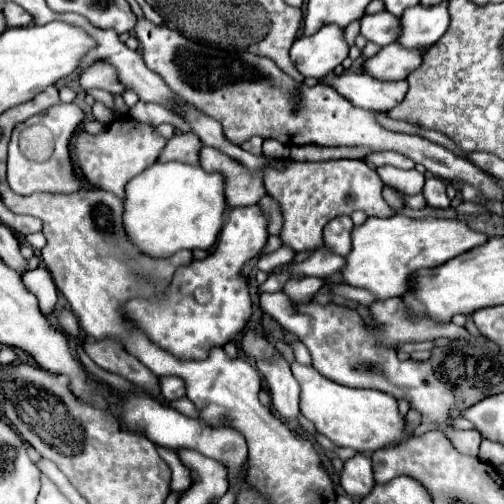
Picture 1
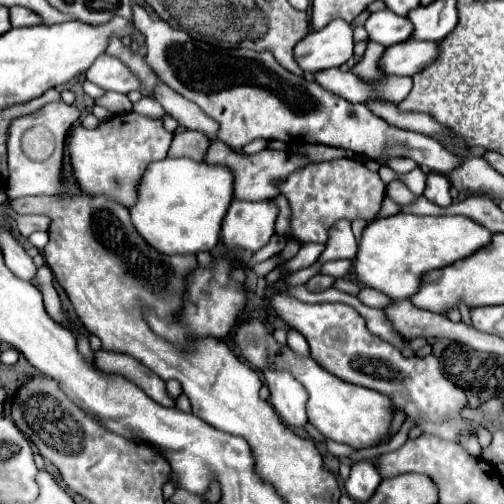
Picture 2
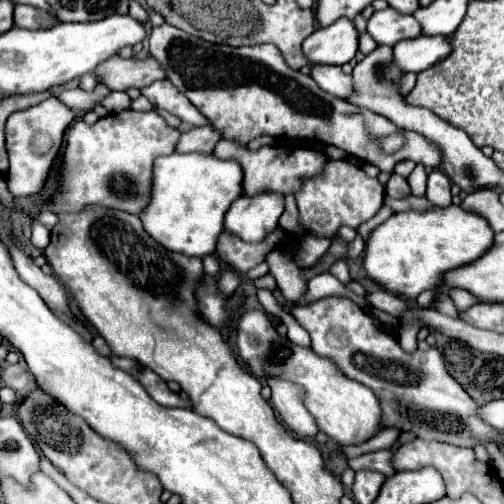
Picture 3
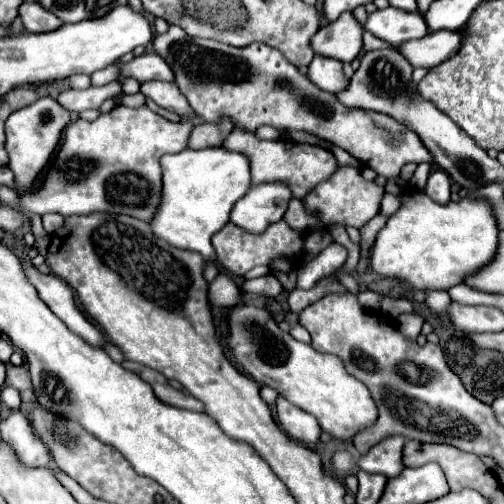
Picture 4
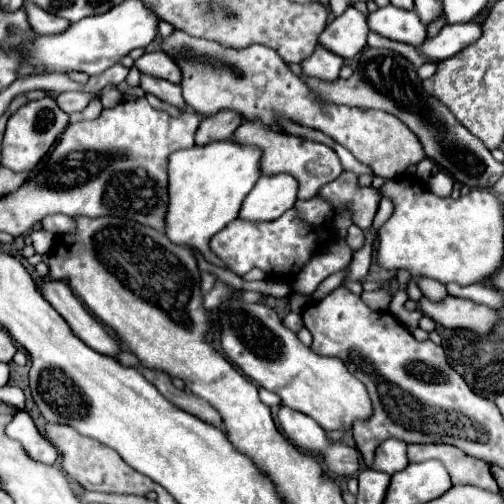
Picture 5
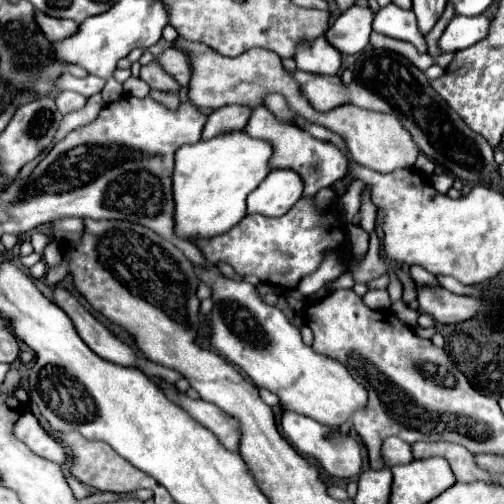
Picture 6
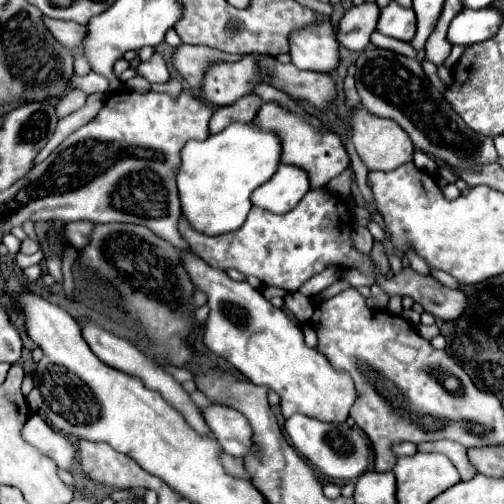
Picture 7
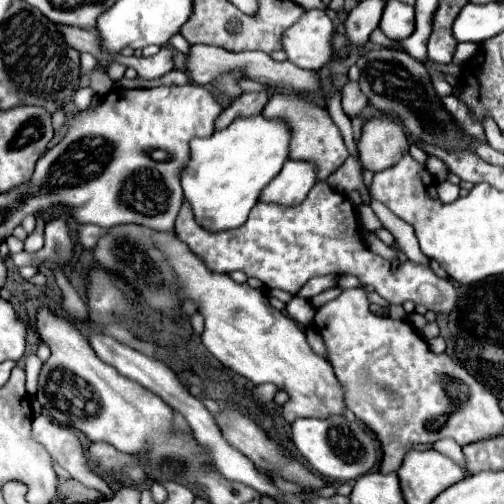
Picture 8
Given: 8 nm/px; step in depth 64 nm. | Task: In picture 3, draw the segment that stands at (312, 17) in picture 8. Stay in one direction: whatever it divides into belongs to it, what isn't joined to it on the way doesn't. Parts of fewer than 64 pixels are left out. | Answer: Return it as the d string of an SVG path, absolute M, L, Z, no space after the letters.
M316 66L312 68L312 78L316 78L316 84L320 84L320 88L324 88L332 96L350 98L354 94L352 76L344 74L340 66Z

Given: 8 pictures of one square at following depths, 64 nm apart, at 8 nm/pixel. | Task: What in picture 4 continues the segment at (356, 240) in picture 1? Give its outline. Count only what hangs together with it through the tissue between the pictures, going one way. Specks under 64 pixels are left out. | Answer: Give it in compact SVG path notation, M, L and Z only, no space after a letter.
M410 192L402 194L402 206L392 214L386 226L378 232L376 242L370 250L370 268L386 278L404 282L410 290L448 290L464 280L464 276L482 268L496 254L498 246L498 228L494 212L488 202L470 200L468 196L460 202L448 202L446 206L436 204L426 194Z

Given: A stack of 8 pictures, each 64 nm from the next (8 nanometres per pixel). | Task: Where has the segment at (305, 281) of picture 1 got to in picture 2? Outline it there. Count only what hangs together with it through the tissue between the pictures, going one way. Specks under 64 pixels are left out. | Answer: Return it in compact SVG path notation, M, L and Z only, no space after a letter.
M319 273L306 282L306 288L308 288L310 292L320 292L320 290L327 290L330 288L332 280L334 280L333 277Z

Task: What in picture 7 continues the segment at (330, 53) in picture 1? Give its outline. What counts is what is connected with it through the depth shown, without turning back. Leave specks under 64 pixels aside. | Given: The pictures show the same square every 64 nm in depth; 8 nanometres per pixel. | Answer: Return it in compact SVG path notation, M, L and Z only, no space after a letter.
M364 2L352 6L340 20L336 30L336 40L348 50L364 50L370 42L370 34L376 30L380 8L378 4Z

